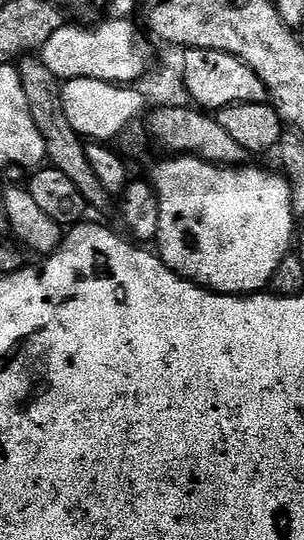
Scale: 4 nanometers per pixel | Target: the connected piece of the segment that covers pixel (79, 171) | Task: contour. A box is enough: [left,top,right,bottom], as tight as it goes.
[16,57,112,211]

